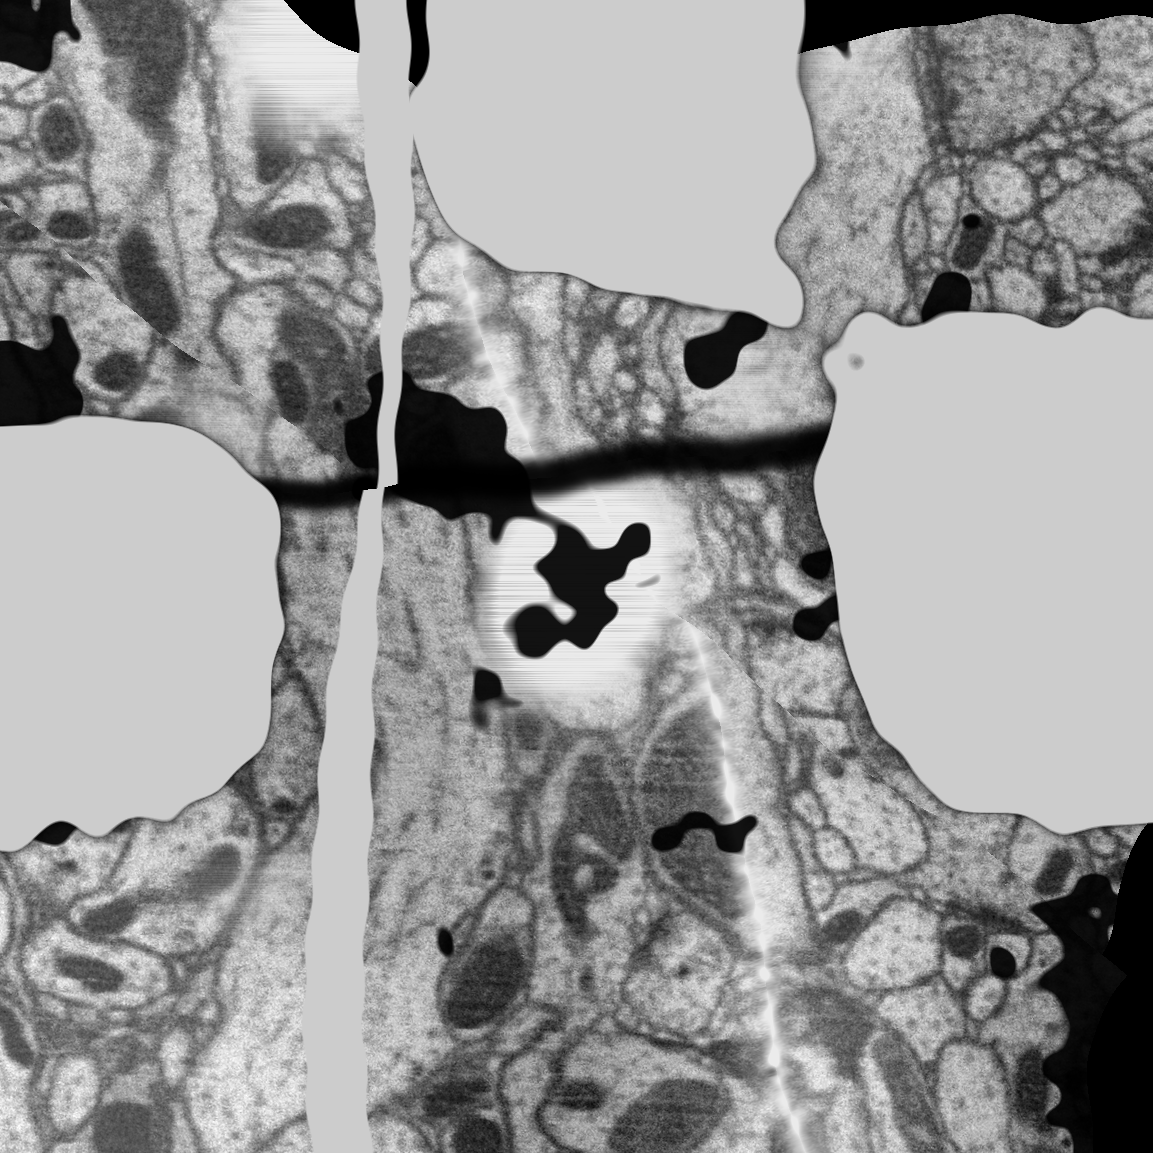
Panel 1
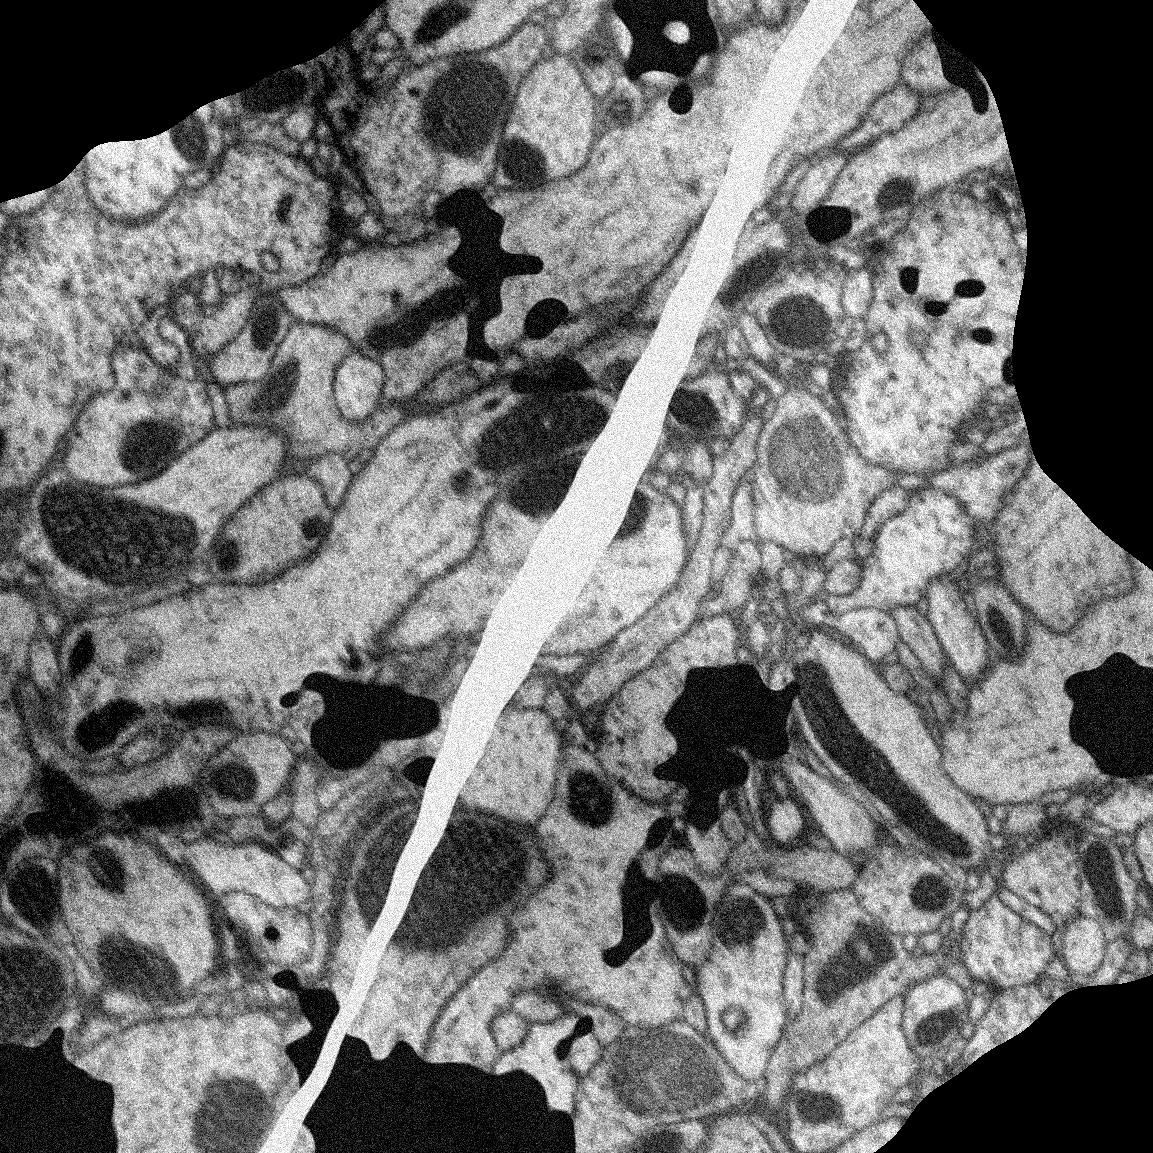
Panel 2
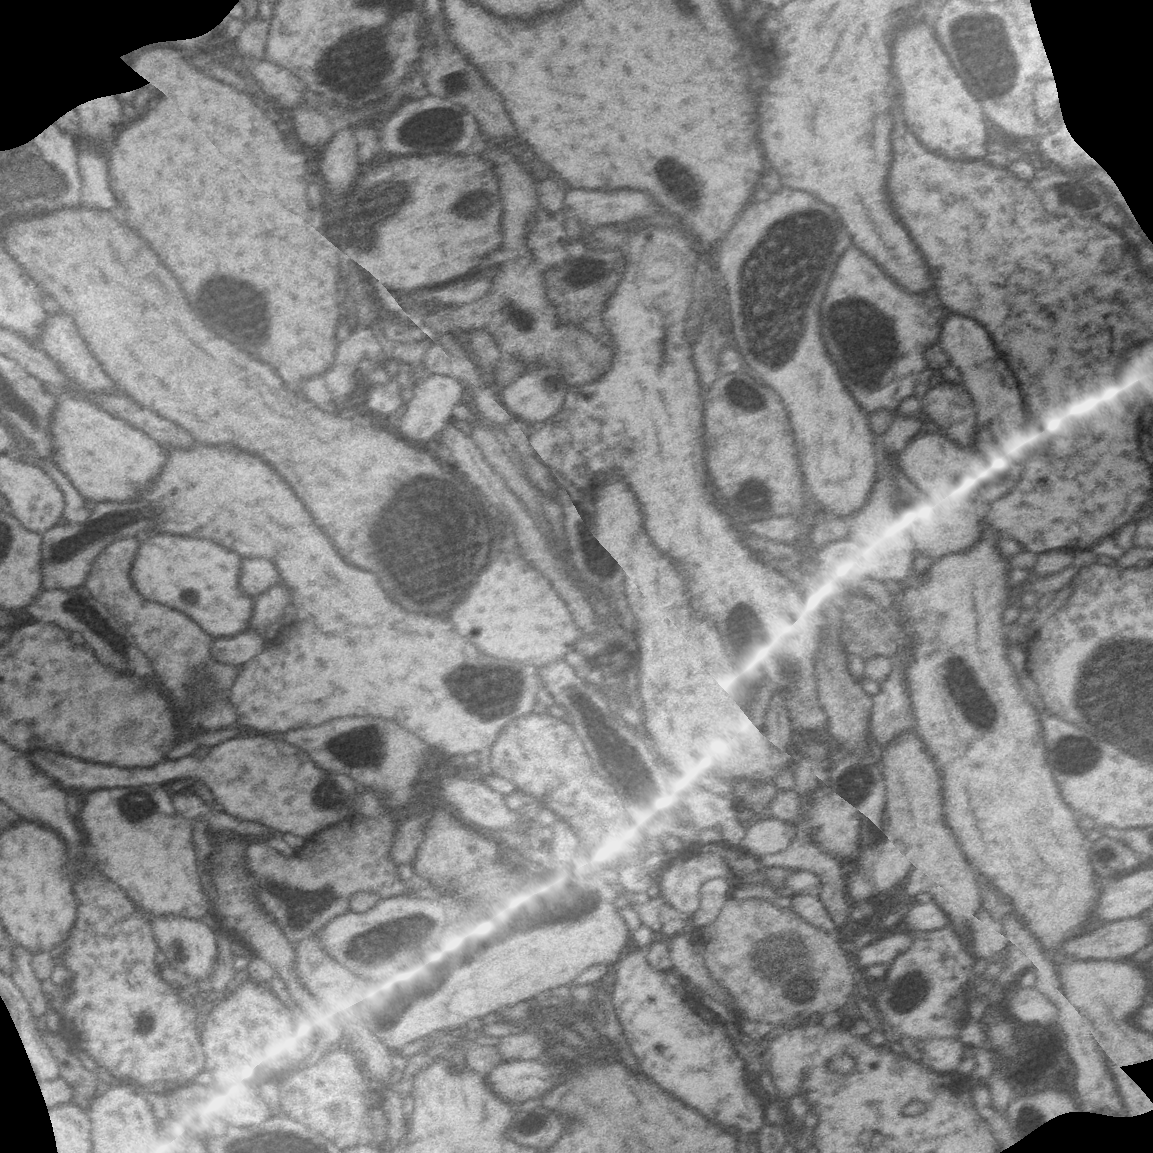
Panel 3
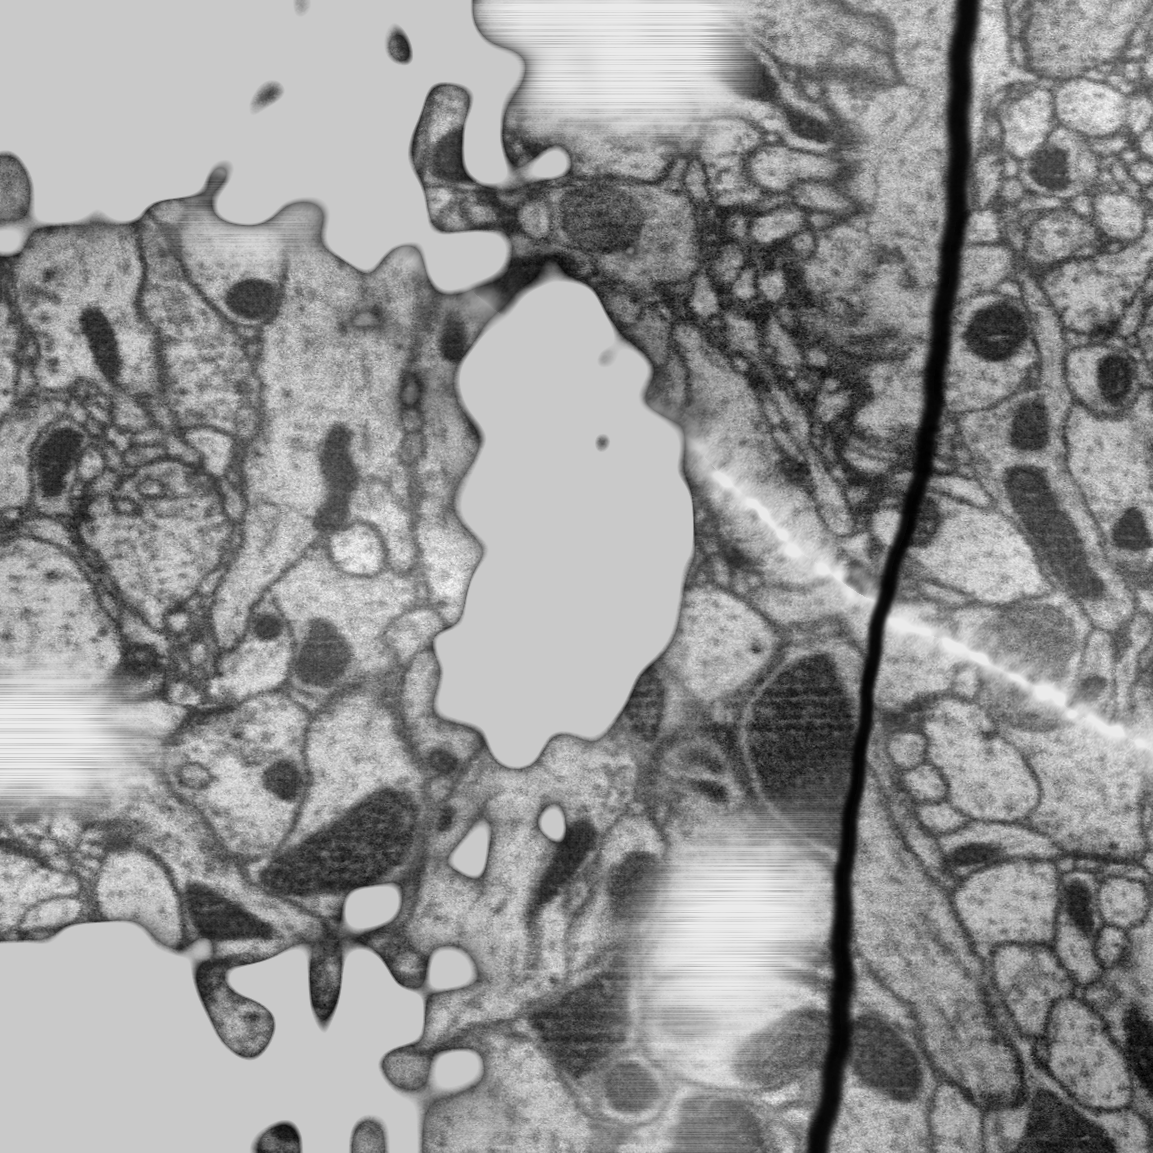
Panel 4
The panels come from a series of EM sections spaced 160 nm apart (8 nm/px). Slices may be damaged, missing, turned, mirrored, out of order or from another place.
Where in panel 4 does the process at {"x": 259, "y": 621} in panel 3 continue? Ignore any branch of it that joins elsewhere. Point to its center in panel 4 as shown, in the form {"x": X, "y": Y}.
{"x": 907, "y": 749}

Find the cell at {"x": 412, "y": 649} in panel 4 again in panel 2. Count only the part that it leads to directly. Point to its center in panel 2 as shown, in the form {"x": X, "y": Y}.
{"x": 334, "y": 474}

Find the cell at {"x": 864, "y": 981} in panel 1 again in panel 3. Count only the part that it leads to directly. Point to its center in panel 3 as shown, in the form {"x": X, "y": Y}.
{"x": 104, "y": 458}

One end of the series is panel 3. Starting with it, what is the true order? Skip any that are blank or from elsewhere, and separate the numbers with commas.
3, 2, 4, 1

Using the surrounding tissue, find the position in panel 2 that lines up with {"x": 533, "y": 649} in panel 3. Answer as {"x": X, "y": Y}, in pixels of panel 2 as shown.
{"x": 542, "y": 752}

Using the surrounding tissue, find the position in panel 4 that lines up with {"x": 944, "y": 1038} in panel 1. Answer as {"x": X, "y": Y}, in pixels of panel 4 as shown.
{"x": 1052, "y": 977}

